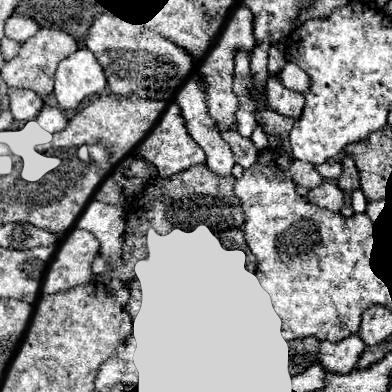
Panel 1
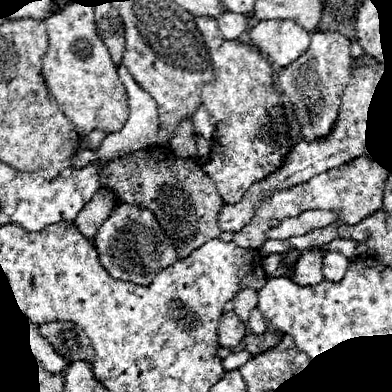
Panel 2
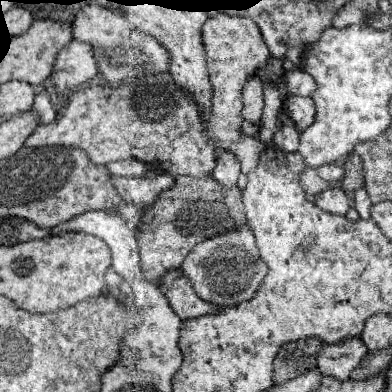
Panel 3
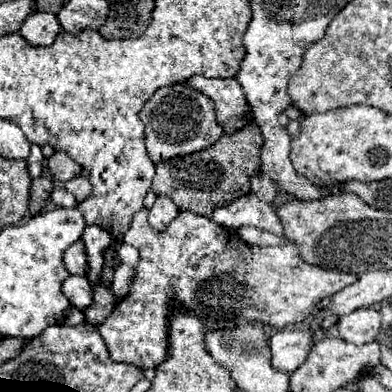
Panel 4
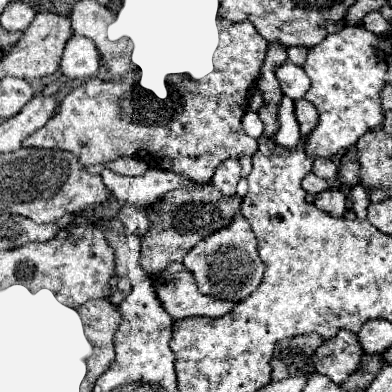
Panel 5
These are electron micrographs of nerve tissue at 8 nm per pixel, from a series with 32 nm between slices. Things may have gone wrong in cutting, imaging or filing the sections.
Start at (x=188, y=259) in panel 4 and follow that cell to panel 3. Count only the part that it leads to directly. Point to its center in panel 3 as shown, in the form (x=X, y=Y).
(x=160, y=124)

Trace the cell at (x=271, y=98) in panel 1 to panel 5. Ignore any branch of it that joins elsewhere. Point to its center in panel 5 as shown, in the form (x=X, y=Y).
(x=306, y=114)

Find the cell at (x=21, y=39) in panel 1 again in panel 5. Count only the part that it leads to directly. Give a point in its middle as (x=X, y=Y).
(x=19, y=15)

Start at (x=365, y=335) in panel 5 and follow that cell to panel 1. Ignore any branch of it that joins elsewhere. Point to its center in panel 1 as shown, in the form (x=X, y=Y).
(x=378, y=323)

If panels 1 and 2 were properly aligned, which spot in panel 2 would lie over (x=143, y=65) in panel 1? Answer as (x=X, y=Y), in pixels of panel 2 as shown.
(x=310, y=95)

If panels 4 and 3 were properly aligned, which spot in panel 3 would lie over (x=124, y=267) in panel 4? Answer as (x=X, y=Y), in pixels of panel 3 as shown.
(x=254, y=113)

